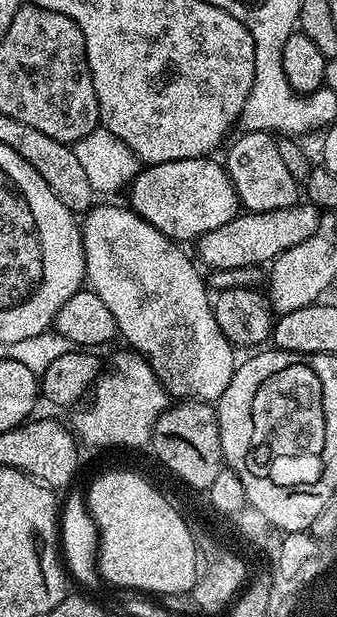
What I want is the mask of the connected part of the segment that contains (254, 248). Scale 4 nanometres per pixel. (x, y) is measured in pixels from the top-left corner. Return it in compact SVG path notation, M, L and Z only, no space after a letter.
M299 202L284 210L239 214L232 222L198 237L197 259L203 265L206 263L205 267L210 270L269 265L280 254L284 254L284 250L292 250L292 246L300 246L300 242L319 235L318 216L319 209L309 202Z

